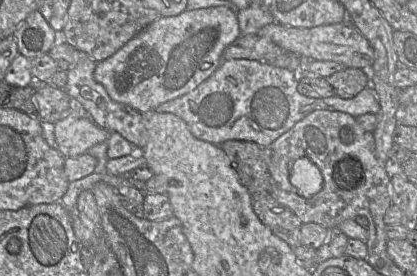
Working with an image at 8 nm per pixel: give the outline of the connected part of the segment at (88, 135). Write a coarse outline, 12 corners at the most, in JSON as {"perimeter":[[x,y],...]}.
{"perimeter":[[69,111],[54,123],[64,158],[86,154],[110,132]]}

